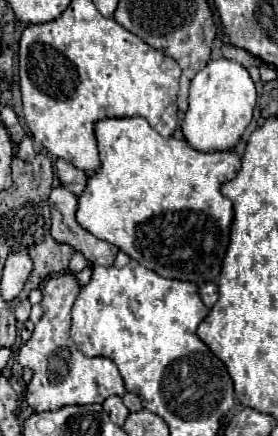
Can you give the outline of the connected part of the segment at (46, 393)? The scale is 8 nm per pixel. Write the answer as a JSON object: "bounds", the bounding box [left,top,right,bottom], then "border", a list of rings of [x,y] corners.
{"bounds":[18,272,126,412],"border":[[[72,272],[50,278],[42,290],[42,318],[32,338],[18,350],[18,362],[32,370],[26,402],[34,412],[50,412],[68,404],[102,404],[108,396],[124,396],[126,388],[116,364],[108,358],[84,356],[70,338],[70,308],[80,292]]]}

